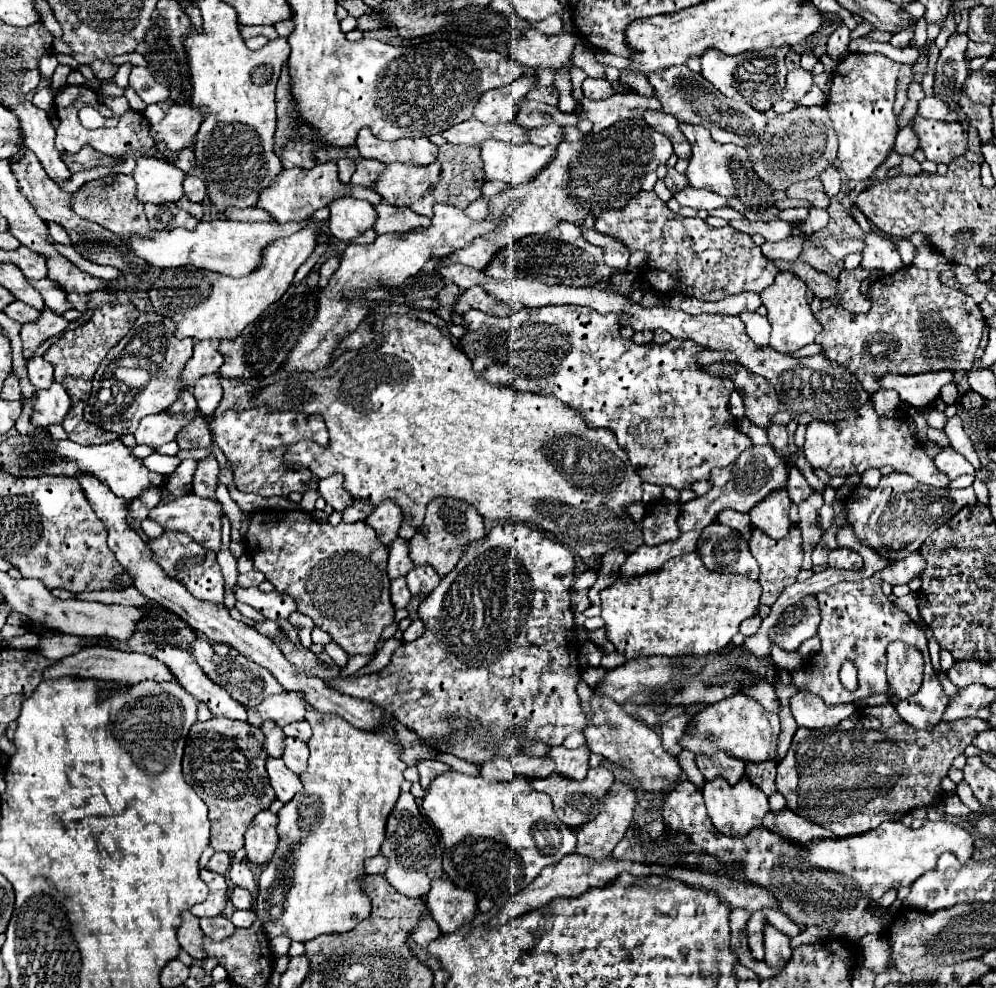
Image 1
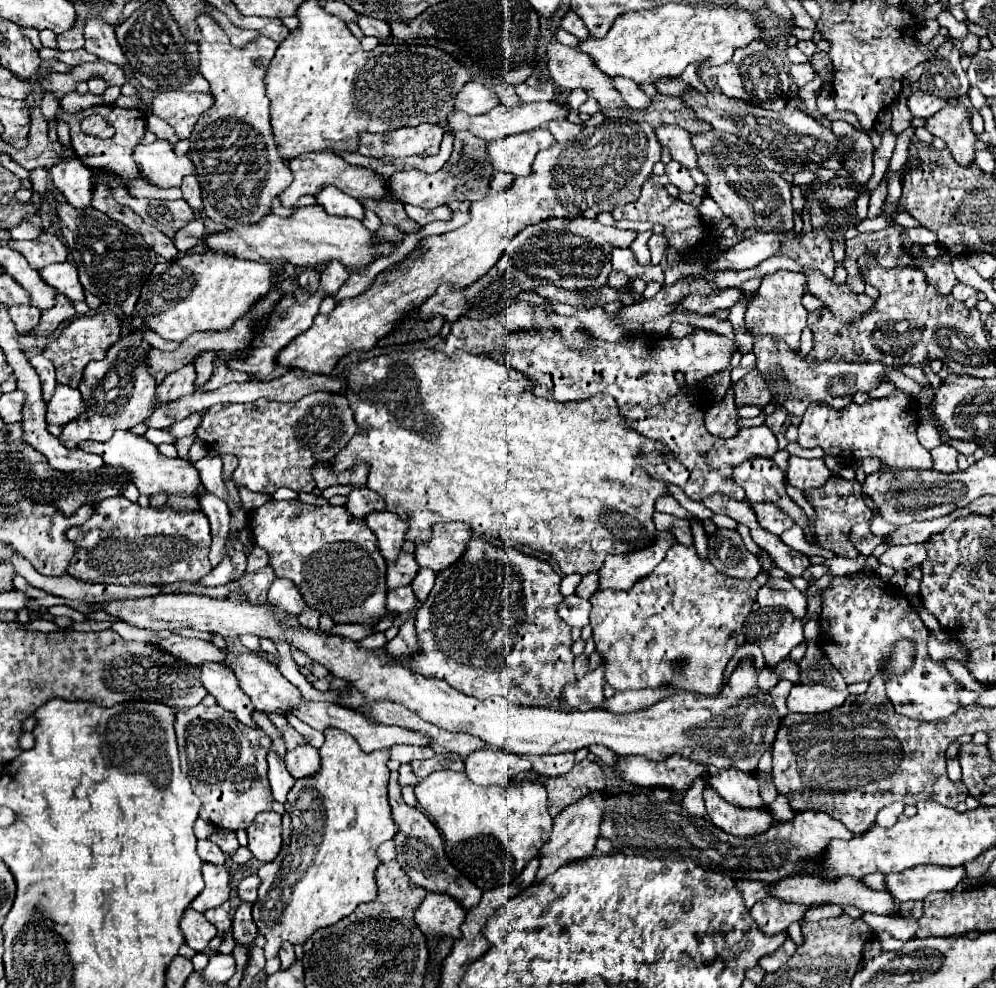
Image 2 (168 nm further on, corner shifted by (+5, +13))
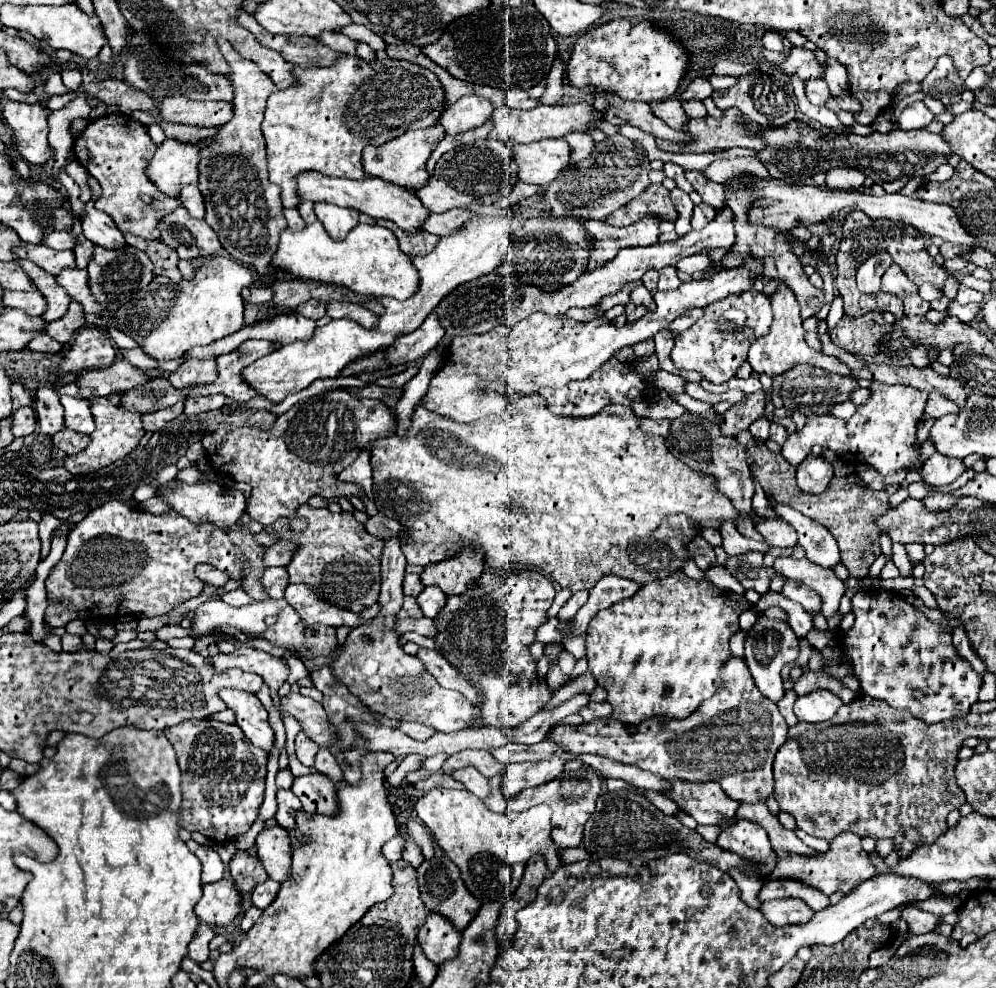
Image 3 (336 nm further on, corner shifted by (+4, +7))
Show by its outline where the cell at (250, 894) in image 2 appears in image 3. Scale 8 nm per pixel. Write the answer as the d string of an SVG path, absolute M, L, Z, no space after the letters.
M265 880L263 884L259 884L259 886L255 886L255 890L251 892L251 902L253 902L253 906L257 906L257 908L267 908L271 902L273 902L273 898L277 896L277 890L279 890L279 882L275 882L275 880Z

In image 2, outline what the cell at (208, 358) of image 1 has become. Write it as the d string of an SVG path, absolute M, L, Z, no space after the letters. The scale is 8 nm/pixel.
M194 362L186 364L184 368L172 372L164 384L158 384L158 404L162 402L172 402L176 396L184 396L184 394L190 394L194 390L194 378L196 378L196 372L194 372Z

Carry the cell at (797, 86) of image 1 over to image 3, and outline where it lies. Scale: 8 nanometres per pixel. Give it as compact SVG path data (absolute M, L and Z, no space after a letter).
M819 78L819 80L805 80L805 90L807 90L809 102L815 104L815 106L825 106L827 100L831 98L831 92L829 92L827 82L823 78Z

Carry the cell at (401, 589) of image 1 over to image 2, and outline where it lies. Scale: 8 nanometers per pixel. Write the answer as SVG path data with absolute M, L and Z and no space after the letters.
M404 586L404 588L388 590L388 600L386 602L388 602L390 612L410 612L416 604L416 598L412 594L412 588Z

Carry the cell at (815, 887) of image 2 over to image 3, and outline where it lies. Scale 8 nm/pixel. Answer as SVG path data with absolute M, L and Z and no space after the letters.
M907 906L903 910L901 918L907 920L911 934L929 934L929 932L935 932L941 926L941 918L939 916L935 916L931 912L917 910L913 906Z

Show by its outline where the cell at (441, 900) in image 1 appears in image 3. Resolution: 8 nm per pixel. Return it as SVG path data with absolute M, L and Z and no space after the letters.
M429 912L425 924L419 928L417 942L427 960L431 960L435 966L441 966L445 960L451 960L459 954L461 932L457 932L447 918Z

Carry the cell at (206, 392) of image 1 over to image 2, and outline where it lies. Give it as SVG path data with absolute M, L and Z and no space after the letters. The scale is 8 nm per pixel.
M204 352L202 356L196 358L196 362L194 362L194 366L196 366L196 374L198 374L198 376L196 376L196 382L194 382L196 388L204 386L204 384L212 378L214 358L216 358L216 352Z

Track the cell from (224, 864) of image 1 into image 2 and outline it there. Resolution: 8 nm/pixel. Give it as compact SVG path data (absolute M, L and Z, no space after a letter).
M198 840L198 856L202 862L212 862L212 864L224 864L224 852L210 840Z

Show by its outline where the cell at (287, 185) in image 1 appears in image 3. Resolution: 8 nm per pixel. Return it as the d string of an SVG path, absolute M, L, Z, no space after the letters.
M303 172L297 178L299 184L299 196L301 200L311 200L311 202L329 202L337 204L343 208L353 208L357 212L363 212L371 218L383 218L395 222L403 232L419 232L423 222L429 218L429 210L421 204L415 192L401 188L401 186L391 186L379 178L365 176L363 180L349 180L349 178L331 178L323 176L319 172Z

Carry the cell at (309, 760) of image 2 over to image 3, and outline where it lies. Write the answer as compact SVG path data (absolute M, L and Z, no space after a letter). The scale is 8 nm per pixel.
M319 772L299 776L293 780L291 790L299 796L305 812L337 814L337 786L327 776Z

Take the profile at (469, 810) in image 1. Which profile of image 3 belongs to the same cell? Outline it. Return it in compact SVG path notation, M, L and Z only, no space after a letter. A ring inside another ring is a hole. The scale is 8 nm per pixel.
M435 788L417 800L415 812L419 820L431 830L441 850L461 870L461 880L467 890L481 902L505 902L517 890L527 860L543 852L545 858L555 854L551 838L551 808L547 804L533 806L521 814L495 814L481 798L467 790L445 790ZM481 856L495 856L485 858Z

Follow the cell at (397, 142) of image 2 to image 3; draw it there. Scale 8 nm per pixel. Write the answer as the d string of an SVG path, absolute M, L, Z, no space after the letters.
M431 126L431 128L423 128L423 130L409 130L409 134L401 134L389 142L385 142L383 146L365 146L363 150L363 166L365 172L373 178L381 178L389 184L401 186L401 188L413 188L419 190L423 186L427 186L429 182L429 172L427 172L427 160L431 156L431 152L435 150L435 146L443 140L445 132L443 128Z

